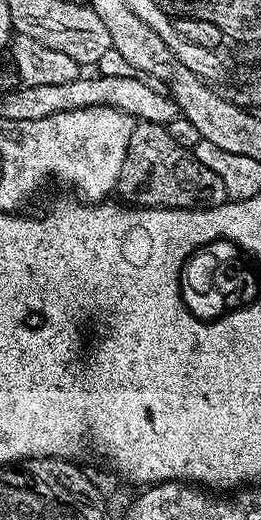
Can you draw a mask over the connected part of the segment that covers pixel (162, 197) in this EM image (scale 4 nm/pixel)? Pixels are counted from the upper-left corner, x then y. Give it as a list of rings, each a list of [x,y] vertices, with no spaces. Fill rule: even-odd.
[[[142,121],[136,122],[133,137],[129,137],[117,195],[120,200],[138,207],[220,207],[228,202],[221,177],[201,165],[192,148],[177,145],[163,123]]]

